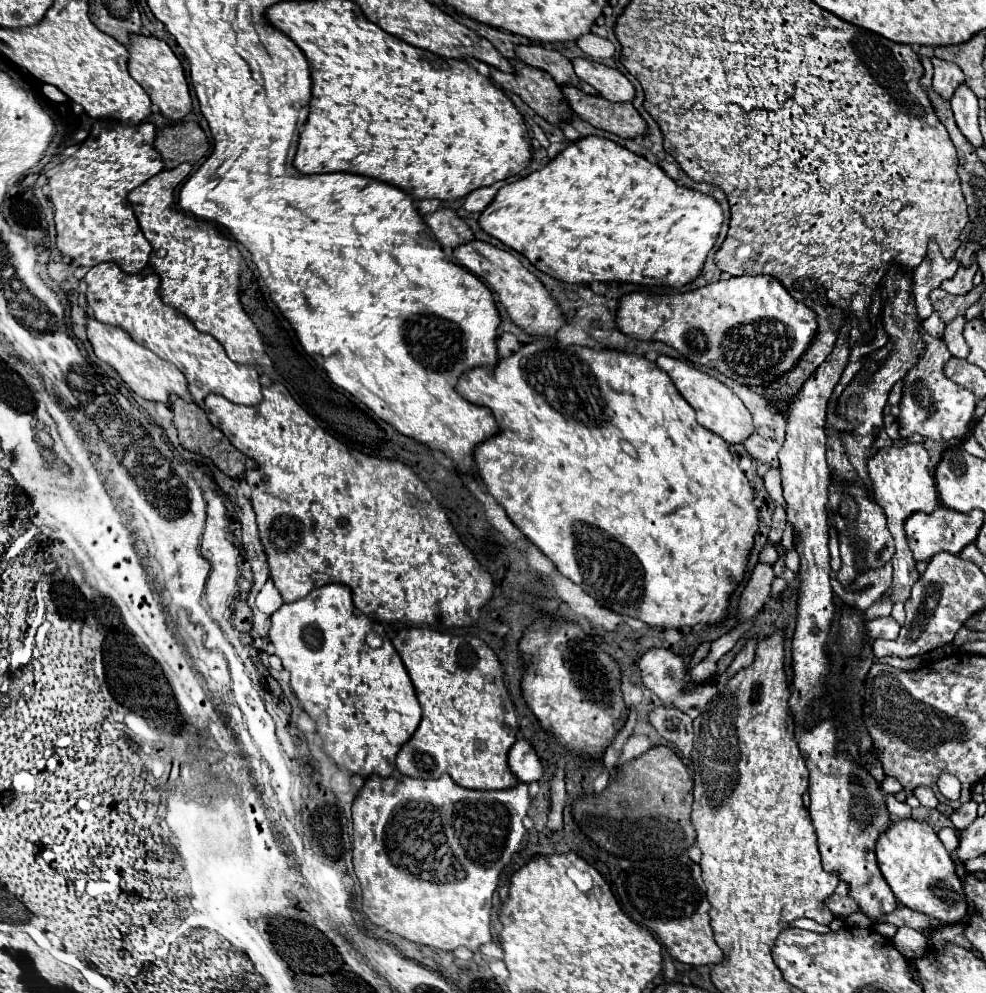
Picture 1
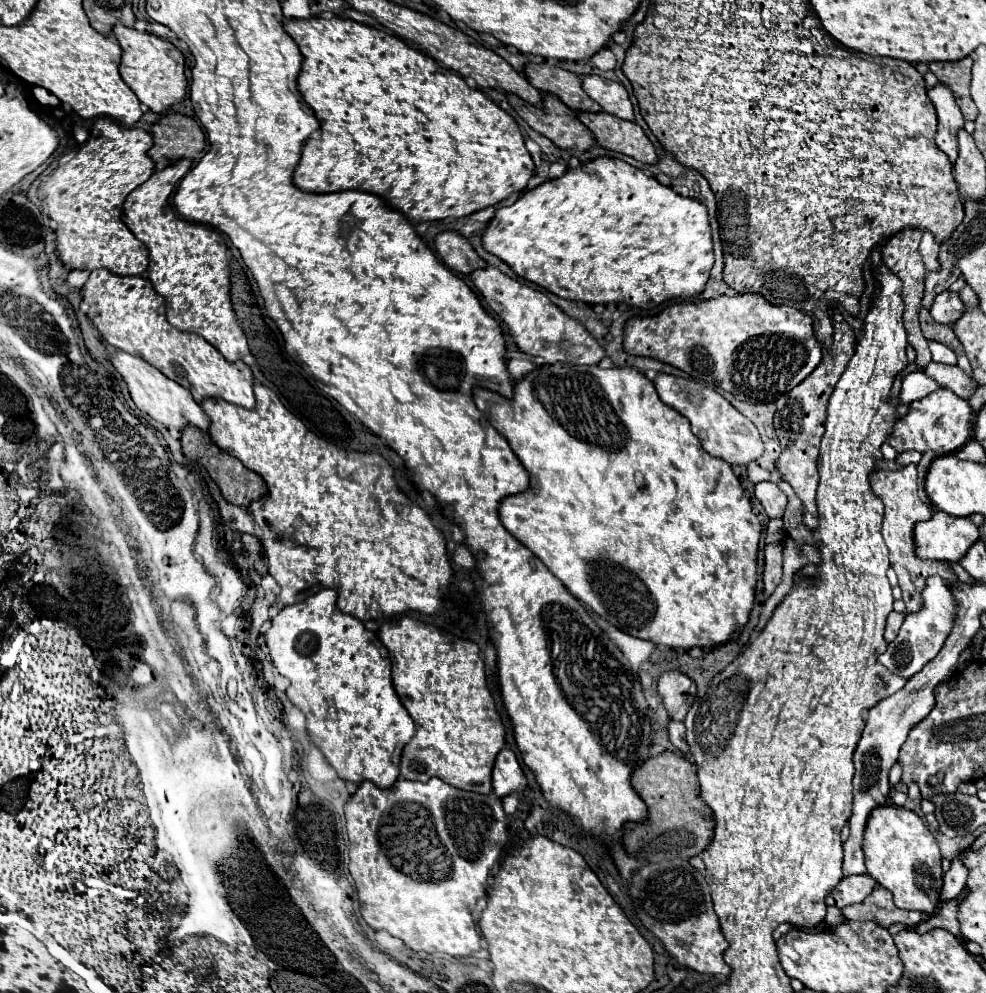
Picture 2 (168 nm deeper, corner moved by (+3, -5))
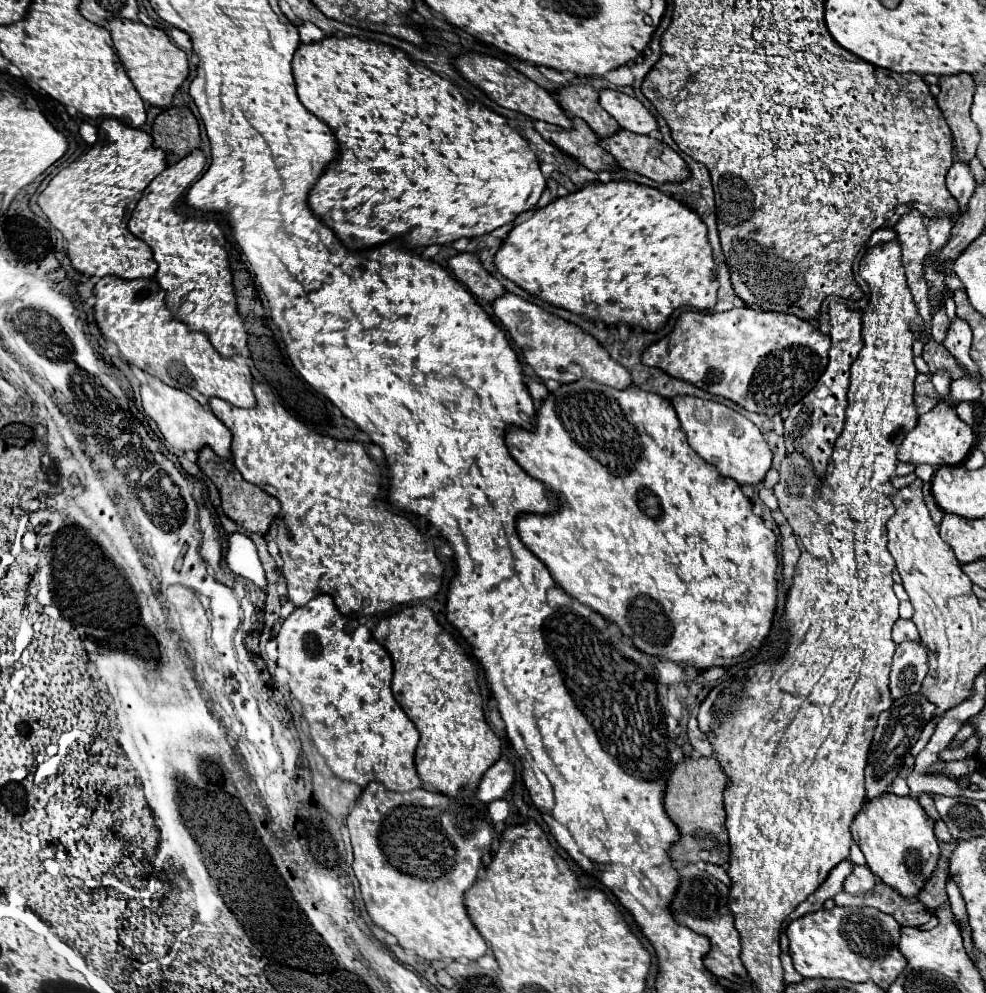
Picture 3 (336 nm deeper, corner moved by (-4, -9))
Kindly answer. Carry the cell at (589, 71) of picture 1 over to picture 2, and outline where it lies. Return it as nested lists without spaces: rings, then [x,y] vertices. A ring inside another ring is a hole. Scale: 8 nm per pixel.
[[[588,75],[582,79],[582,87],[602,107],[602,111],[616,115],[624,121],[634,121],[632,103],[624,85],[598,75]]]

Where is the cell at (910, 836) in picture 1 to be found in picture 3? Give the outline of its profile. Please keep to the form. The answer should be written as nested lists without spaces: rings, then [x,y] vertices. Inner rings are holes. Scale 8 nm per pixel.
[[[893,793],[865,803],[851,825],[855,843],[861,847],[867,867],[885,885],[893,887],[905,899],[917,899],[925,889],[925,883],[937,869],[941,849],[933,833],[933,819],[923,811],[917,799],[911,795],[895,797]]]

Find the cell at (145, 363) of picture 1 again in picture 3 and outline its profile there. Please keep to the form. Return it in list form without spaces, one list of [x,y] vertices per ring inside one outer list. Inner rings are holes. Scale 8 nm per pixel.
[[[149,377],[145,385],[141,385],[141,401],[143,411],[149,415],[157,427],[161,429],[163,437],[181,451],[199,451],[203,445],[209,445],[213,451],[217,451],[219,457],[229,459],[231,457],[231,431],[225,427],[221,419],[213,415],[213,411],[203,407],[197,399],[187,395],[185,391],[171,389],[157,377]]]

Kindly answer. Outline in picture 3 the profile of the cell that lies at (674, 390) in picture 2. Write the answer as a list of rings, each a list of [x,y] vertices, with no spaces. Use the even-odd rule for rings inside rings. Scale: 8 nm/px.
[[[677,395],[671,399],[683,431],[687,433],[689,445],[711,465],[719,469],[721,475],[733,477],[741,485],[761,483],[765,473],[771,469],[773,453],[765,443],[761,431],[755,423],[747,421],[741,413],[729,409],[727,405],[711,399],[699,399],[693,395]]]

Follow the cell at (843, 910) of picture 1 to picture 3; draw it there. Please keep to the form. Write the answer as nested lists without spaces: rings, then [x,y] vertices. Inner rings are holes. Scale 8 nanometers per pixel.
[[[855,865],[853,873],[847,877],[843,891],[849,895],[865,895],[875,887],[875,875],[869,871],[869,867]]]

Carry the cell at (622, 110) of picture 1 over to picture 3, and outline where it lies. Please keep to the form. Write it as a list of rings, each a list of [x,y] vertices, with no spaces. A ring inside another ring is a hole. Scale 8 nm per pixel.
[[[619,129],[615,135],[599,139],[599,143],[605,151],[609,151],[615,157],[615,161],[623,169],[641,173],[641,175],[645,175],[653,181],[659,181],[659,183],[663,183],[663,181],[683,181],[683,179],[689,177],[689,169],[687,169],[683,157],[679,153],[675,153],[669,145],[655,141],[647,135],[637,135],[637,133],[629,133],[625,129]]]

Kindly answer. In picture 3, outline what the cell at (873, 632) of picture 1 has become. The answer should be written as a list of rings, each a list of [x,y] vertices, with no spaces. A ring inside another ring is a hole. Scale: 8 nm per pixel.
[[[897,619],[893,625],[893,641],[903,643],[907,639],[919,639],[919,631],[911,619]]]

